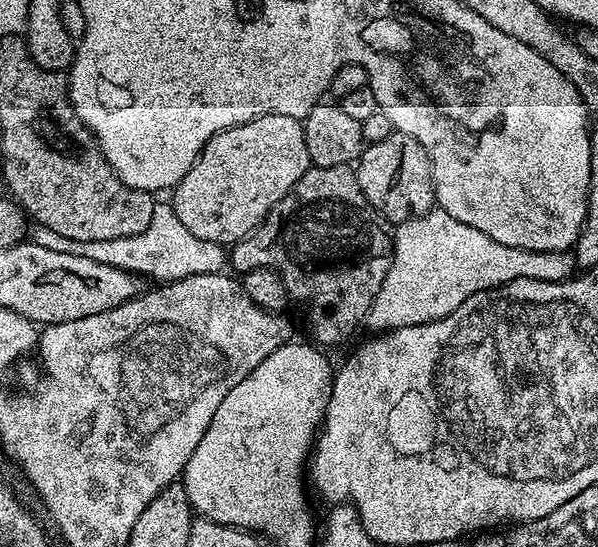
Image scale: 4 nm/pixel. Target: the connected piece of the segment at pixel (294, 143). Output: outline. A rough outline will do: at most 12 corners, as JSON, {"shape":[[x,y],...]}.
{"shape":[[301,119],[215,133],[172,206],[233,245],[312,165]]}

